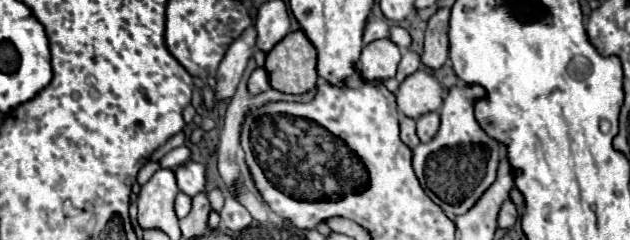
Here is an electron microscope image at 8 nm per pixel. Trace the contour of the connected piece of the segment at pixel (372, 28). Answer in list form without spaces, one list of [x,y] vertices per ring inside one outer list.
[[[369,16],[369,22],[367,22],[367,28],[365,28],[365,44],[371,44],[375,40],[383,40],[383,38],[389,38],[389,24],[385,20],[377,20],[373,16]]]

